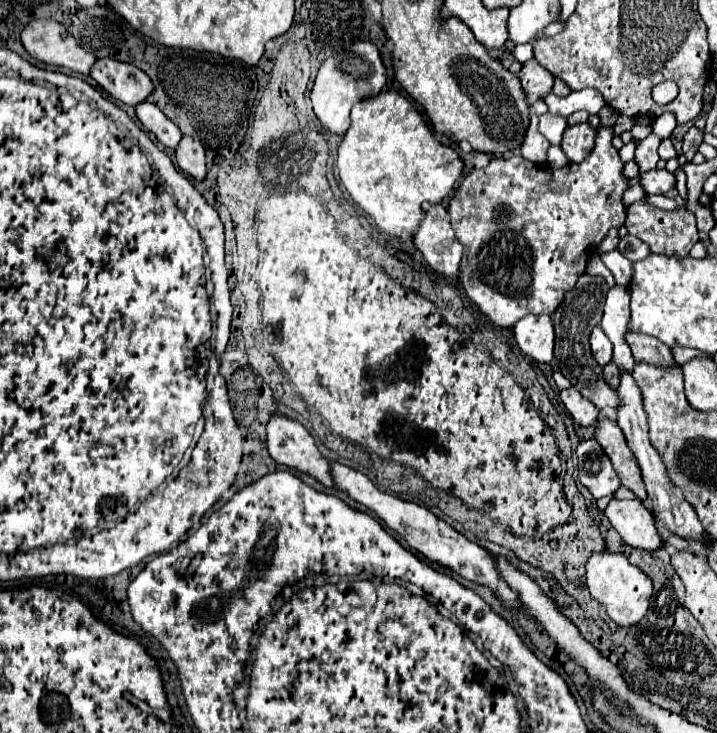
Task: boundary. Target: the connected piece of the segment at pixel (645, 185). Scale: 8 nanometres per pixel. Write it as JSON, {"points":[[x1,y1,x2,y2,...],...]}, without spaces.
{"points":[[652,169,640,173,640,185,646,195,666,195,676,185,676,177,666,169]]}

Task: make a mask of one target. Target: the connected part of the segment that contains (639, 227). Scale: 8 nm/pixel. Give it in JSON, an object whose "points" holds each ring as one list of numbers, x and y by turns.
{"points":[[636,201,626,209,626,225,630,235,636,235,640,241,644,241,652,253,662,253,662,255,674,255,674,257,686,257,688,251,698,243,698,229,696,229,696,219,694,213,688,211,686,207,678,207,674,211,662,211,648,201]]}

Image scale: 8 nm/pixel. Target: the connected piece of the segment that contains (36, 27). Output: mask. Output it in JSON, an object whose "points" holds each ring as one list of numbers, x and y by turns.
{"points":[[32,19,20,33,20,41,30,57,64,67,76,73,90,73,96,57,84,51,74,37,54,19]]}

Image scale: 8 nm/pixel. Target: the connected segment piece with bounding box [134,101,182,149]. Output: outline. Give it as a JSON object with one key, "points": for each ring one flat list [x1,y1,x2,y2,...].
{"points":[[144,101,142,105,136,105,136,117,138,121,150,131,156,135,156,139,160,139,162,145,170,147,170,149,176,149,178,141,182,139,182,133,180,129,174,125,174,121,170,121,162,111,156,109,156,105]]}

